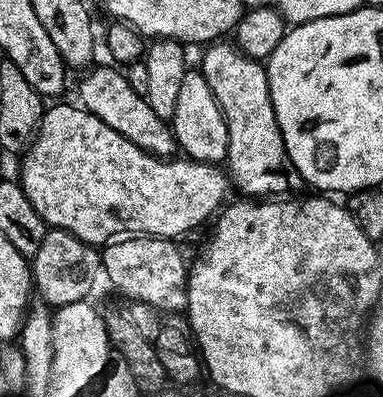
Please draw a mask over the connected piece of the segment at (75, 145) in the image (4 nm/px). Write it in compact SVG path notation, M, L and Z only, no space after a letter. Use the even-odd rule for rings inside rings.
M80 105L51 106L44 111L40 126L24 151L21 159L25 159L21 162L19 175L23 192L27 192L27 200L35 204L35 212L39 212L46 227L65 230L96 248L104 247L122 236L177 240L180 234L203 225L205 221L208 223L226 205L230 197L231 178L220 165L194 162L184 156L174 156L168 160L157 158L131 144L131 140L115 132L115 128L107 128L99 116Z

